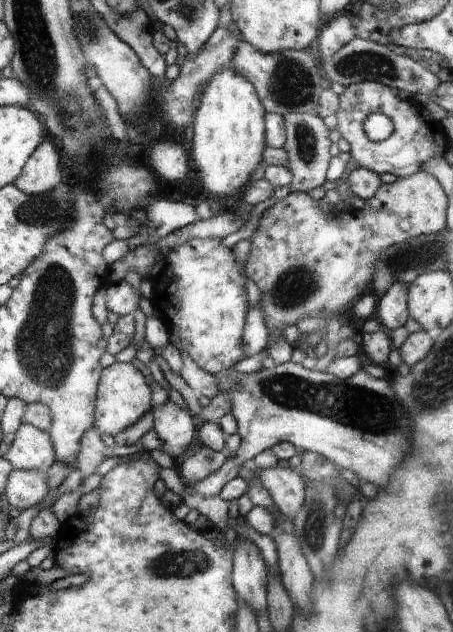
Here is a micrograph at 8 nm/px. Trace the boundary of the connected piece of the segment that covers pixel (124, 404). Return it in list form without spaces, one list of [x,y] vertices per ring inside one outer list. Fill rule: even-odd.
[[[114,362],[103,368],[98,387],[98,405],[96,406],[96,429],[101,434],[115,437],[118,433],[134,425],[152,405],[152,391],[146,385],[144,377],[131,362]]]

